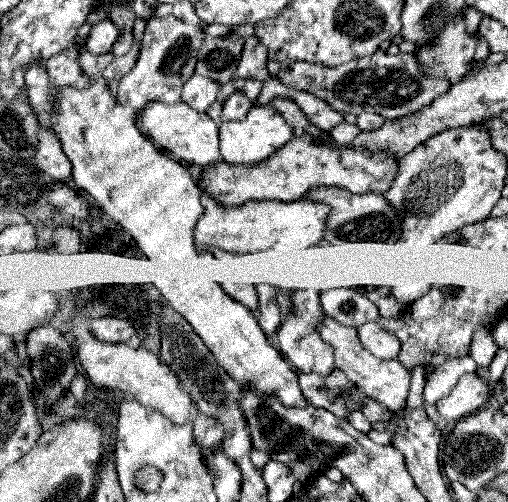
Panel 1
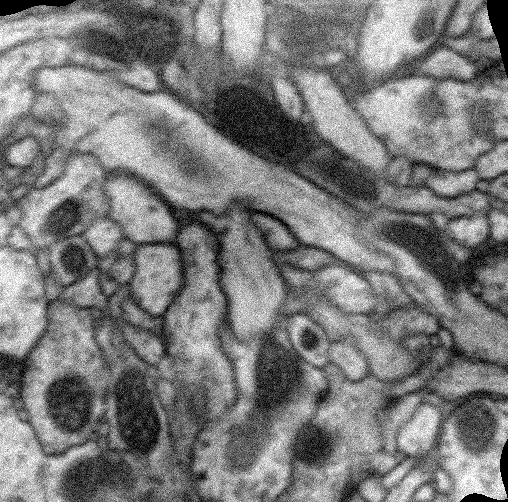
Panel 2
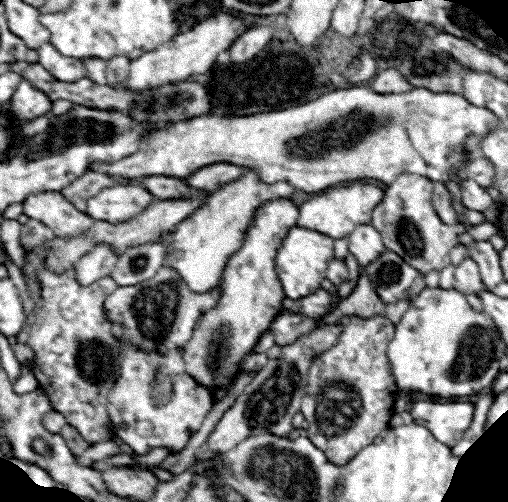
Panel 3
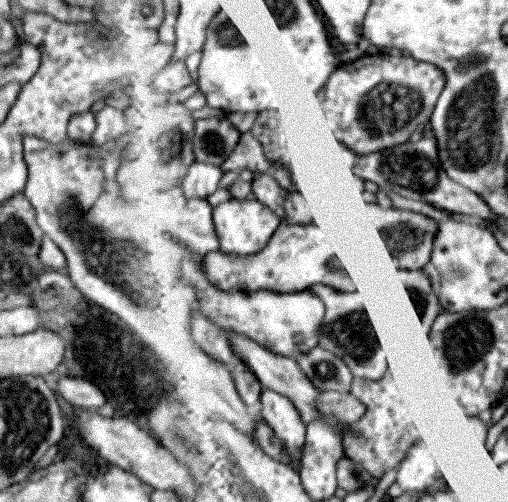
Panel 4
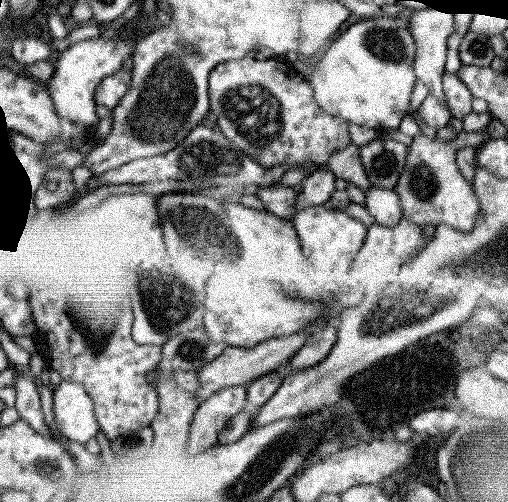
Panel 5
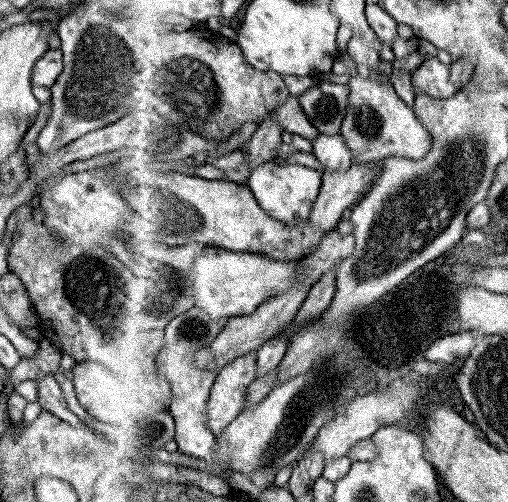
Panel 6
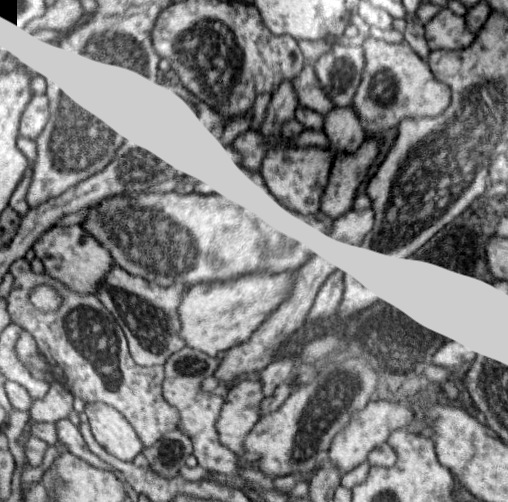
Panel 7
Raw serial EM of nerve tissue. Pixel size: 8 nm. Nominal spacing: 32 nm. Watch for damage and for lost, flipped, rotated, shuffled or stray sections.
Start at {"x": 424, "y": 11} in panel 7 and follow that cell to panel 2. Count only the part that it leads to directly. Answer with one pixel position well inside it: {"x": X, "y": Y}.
{"x": 66, "y": 209}

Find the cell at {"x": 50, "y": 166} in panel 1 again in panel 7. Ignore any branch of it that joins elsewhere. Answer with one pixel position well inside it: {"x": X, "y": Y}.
{"x": 499, "y": 171}

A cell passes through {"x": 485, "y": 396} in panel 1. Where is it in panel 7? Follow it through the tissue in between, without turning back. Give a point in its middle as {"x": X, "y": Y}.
{"x": 110, "y": 429}

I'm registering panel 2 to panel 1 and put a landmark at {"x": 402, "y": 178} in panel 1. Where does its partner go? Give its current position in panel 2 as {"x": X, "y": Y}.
{"x": 228, "y": 414}

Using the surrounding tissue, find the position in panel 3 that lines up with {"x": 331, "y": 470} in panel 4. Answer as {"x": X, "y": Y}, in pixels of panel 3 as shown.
{"x": 46, "y": 221}

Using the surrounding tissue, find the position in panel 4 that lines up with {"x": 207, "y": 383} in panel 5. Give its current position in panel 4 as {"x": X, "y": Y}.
{"x": 302, "y": 398}

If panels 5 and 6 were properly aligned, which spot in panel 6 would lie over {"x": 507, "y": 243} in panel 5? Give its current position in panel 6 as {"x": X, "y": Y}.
{"x": 462, "y": 160}

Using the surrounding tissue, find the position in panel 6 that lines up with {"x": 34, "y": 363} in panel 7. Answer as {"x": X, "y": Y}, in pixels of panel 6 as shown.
{"x": 25, "y": 317}

